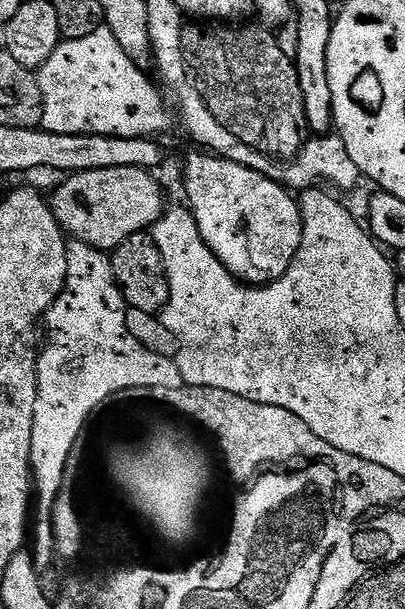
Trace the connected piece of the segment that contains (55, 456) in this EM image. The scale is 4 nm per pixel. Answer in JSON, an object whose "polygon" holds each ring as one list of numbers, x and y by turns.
{"polygon":[[71,241,66,251,68,252,66,283,44,319,44,345,38,355,36,416,32,416,30,453,32,486,37,493,39,490,42,494,50,495,61,488,68,456,84,424,89,418,95,417,99,408,105,407,123,390,138,390,149,386,166,386,169,390,175,390,184,384,180,368,174,358,156,356,156,352,148,352,144,344,132,340,126,323,128,307,122,298,120,288,114,282,111,255,76,241]]}

